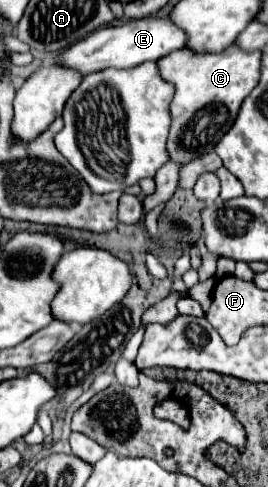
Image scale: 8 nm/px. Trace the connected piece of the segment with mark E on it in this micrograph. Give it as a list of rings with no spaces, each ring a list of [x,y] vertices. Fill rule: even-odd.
[[[141,17],[129,19],[115,27],[101,27],[95,33],[87,35],[83,41],[77,41],[67,51],[63,51],[55,63],[63,63],[71,69],[79,69],[83,75],[91,71],[101,71],[107,67],[127,69],[137,67],[145,61],[159,61],[161,57],[169,55],[175,49],[183,49],[187,43],[187,35],[181,27],[177,27],[167,17]]]

